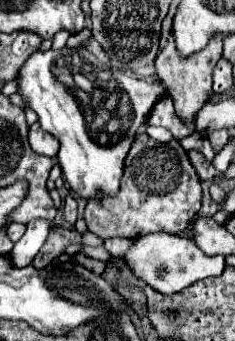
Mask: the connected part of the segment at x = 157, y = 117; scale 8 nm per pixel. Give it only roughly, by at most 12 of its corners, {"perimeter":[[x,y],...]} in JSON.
{"perimeter":[[169,96],[153,106],[147,124],[163,126],[175,140],[195,132],[195,120],[183,122]]}

